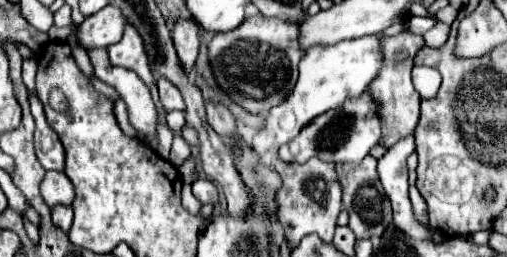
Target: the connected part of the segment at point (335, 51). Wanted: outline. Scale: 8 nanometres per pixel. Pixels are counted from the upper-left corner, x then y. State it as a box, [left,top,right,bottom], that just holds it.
[251,35,383,167]

